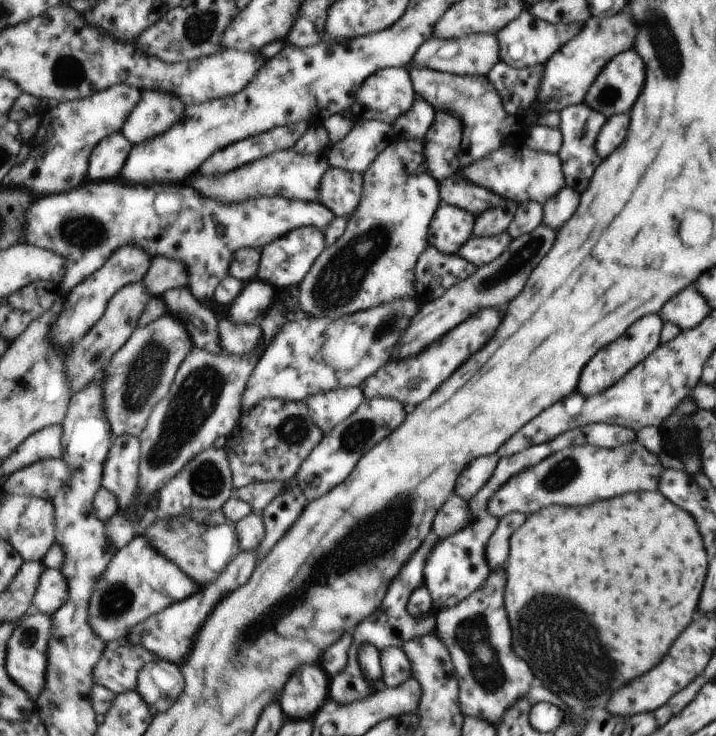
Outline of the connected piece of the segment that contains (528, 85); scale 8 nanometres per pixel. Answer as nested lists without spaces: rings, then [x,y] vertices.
[[[498,60],[485,76],[496,88],[507,113],[518,117],[536,99],[543,71],[544,65],[516,69]]]

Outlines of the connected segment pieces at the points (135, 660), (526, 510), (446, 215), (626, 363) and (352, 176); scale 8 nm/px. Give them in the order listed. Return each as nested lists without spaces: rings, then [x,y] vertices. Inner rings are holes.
[[[127,638],[111,641],[94,670],[96,684],[110,688],[118,695],[137,691],[140,670],[155,660],[158,660],[156,654],[145,645],[132,643]]]
[[[635,440],[612,449],[590,444],[569,445],[510,476],[487,499],[485,513],[496,518],[512,512],[527,516],[549,505],[585,506],[625,492],[657,490],[664,460],[663,456],[658,457],[646,451]]]
[[[440,201],[428,230],[428,244],[443,254],[457,254],[472,236],[475,220],[469,211]]]
[[[655,314],[649,318],[641,318],[641,322],[637,322],[637,326],[633,326],[633,330],[629,330],[629,334],[625,334],[625,338],[617,338],[617,342],[613,342],[613,346],[605,346],[605,350],[601,350],[601,354],[597,354],[597,358],[593,358],[593,362],[589,362],[589,366],[585,366],[585,374],[581,374],[581,394],[595,394],[597,390],[608,389],[613,382],[617,382],[621,376],[631,372],[641,361],[645,361],[651,356],[660,345],[659,330],[661,330],[661,326],[663,324]]]
[[[333,167],[325,172],[320,186],[319,202],[335,217],[347,218],[358,205],[362,193],[362,173]]]

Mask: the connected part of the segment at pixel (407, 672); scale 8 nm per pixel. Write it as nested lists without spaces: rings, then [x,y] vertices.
[[[385,647],[379,653],[382,684],[390,688],[396,688],[409,680],[412,671],[410,660],[399,647]]]

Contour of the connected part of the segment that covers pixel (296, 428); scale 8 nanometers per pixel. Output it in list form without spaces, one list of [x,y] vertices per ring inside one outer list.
[[[263,399],[251,411],[241,412],[239,424],[228,436],[228,451],[235,490],[254,482],[289,482],[308,454],[320,444],[322,430],[313,422],[304,401]]]

